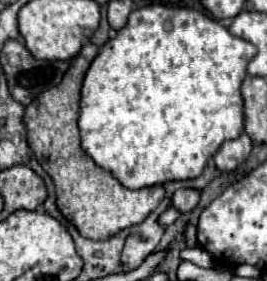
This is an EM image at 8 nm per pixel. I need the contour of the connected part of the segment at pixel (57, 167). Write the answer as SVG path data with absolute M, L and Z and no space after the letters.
M91 42L83 46L79 56L71 60L67 74L59 86L45 90L31 106L25 110L25 128L27 142L37 158L37 162L45 168L45 172L53 178L57 188L57 206L67 216L71 224L77 226L79 234L89 240L107 240L117 232L141 224L165 198L165 188L161 184L129 190L125 188L111 172L99 168L81 148L77 118L79 118L79 100L83 78L97 56L99 48Z

